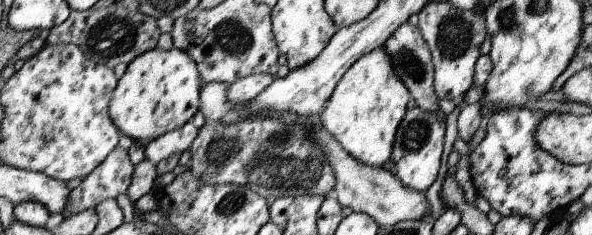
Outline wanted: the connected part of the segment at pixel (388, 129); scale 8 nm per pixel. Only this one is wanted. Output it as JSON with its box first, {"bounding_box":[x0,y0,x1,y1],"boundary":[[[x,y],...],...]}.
{"bounding_box":[320,49,409,166],"boundary":[[[374,49],[371,53],[360,57],[346,74],[338,81],[331,99],[326,103],[326,108],[320,115],[323,127],[342,145],[342,148],[354,160],[365,165],[380,166],[391,159],[393,144],[398,127],[408,111],[409,95],[406,85],[402,84],[393,68],[390,55],[383,49]]]}

